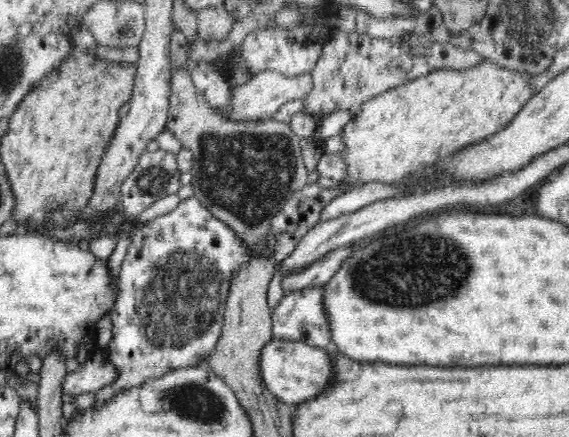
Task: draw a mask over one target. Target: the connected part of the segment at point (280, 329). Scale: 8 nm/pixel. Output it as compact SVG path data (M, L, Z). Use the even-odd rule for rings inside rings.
M305 287L301 291L290 291L272 310L272 337L277 340L305 342L312 347L330 349L332 344L330 319L326 313L325 287Z

